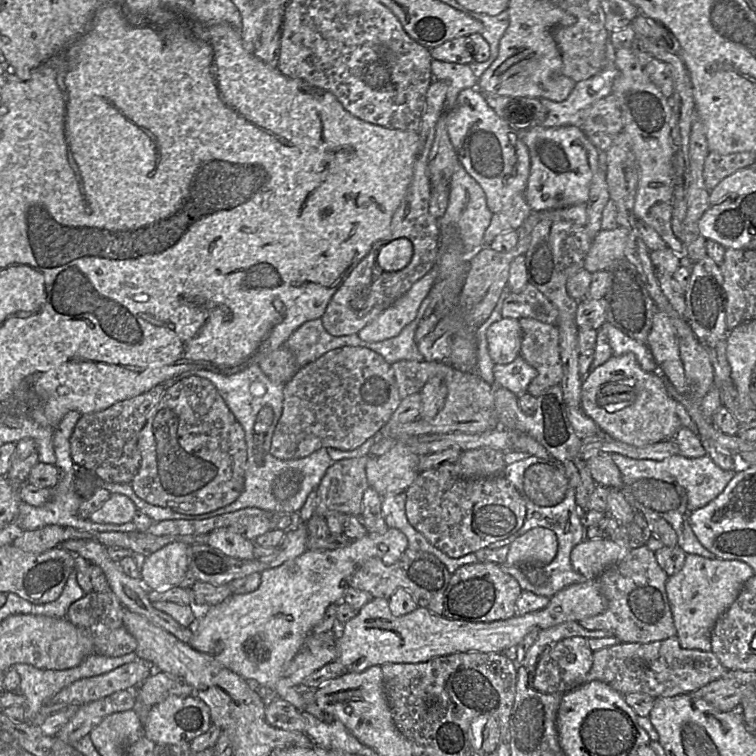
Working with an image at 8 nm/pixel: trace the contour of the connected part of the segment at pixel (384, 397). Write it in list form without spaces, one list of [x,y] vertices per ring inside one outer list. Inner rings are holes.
[[[359,346],[336,348],[301,366],[294,377],[285,384],[283,412],[271,438],[270,453],[280,460],[295,460],[306,457],[320,448],[354,450],[380,432],[401,400],[392,366],[380,354]]]

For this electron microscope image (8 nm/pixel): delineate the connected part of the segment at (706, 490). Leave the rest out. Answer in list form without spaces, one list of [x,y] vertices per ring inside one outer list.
[[[611,454],[621,472],[622,486],[619,489],[634,512],[645,515],[650,524],[658,518],[665,519],[678,536],[678,545],[687,554],[715,559],[694,534],[689,518],[692,512],[714,500],[735,475],[735,471],[723,470],[706,454],[699,458],[688,458],[680,454],[662,461],[632,459],[620,454]]]

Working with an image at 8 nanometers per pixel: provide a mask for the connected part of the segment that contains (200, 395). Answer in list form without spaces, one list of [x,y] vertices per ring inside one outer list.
[[[192,375],[166,389],[138,439],[142,460],[130,485],[149,504],[183,514],[204,514],[233,503],[244,489],[245,431],[206,378]]]

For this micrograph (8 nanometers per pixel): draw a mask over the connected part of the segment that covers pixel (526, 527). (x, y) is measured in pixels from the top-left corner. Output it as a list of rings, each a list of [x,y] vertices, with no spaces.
[[[516,450],[505,452],[504,461],[507,466],[502,475],[515,486],[523,498],[527,510],[526,518],[517,532],[505,539],[491,543],[487,548],[498,549],[510,545],[515,539],[536,527],[550,529],[557,536],[558,550],[553,561],[543,567],[548,575],[546,584],[542,586],[532,585],[519,566],[506,565],[505,563],[501,565],[503,570],[517,580],[522,591],[530,591],[536,595],[549,598],[569,585],[584,582],[586,579],[574,570],[570,554],[577,544],[586,539],[587,529],[581,523],[581,518],[586,511],[580,509],[576,504],[576,489],[571,486],[563,463],[559,463],[555,459],[539,458]]]

